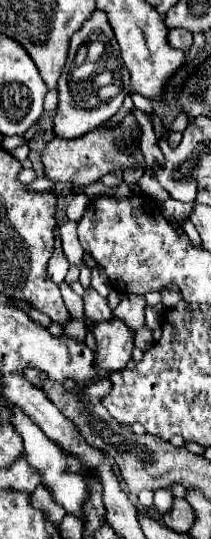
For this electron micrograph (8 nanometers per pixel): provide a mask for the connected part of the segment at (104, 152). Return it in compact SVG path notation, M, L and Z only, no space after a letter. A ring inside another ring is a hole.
M129 113L125 117L125 121L121 123L121 127L117 127L117 129L93 129L79 139L53 139L51 143L47 143L47 147L41 151L41 163L43 163L45 177L55 181L55 185L49 191L55 195L67 195L67 193L73 193L75 187L87 187L115 169L145 165L143 153L139 149L133 155L117 151L115 139L129 137L131 133L139 135L141 129L139 129L135 117Z

